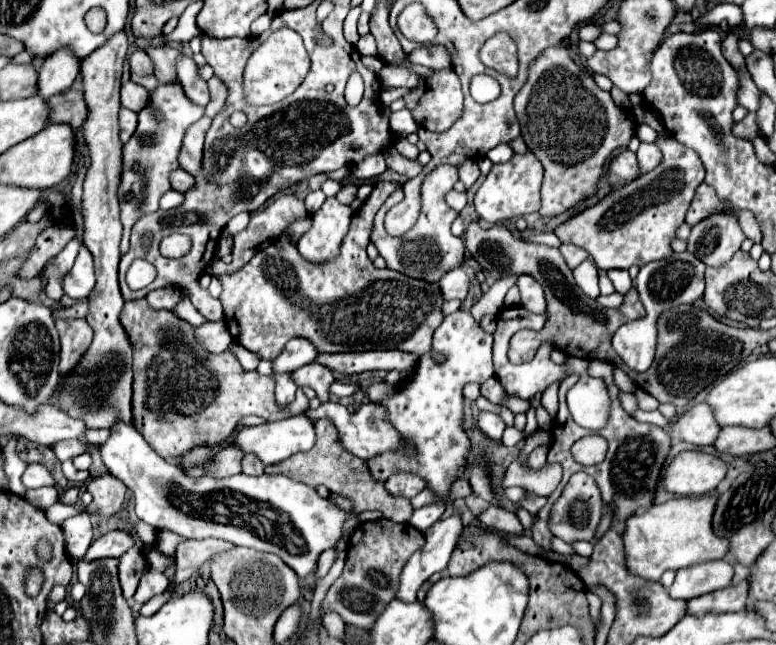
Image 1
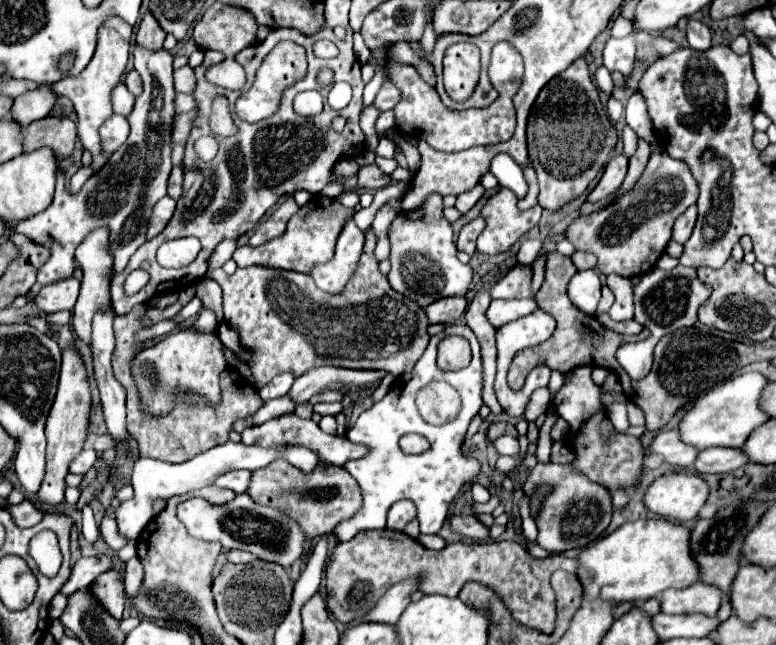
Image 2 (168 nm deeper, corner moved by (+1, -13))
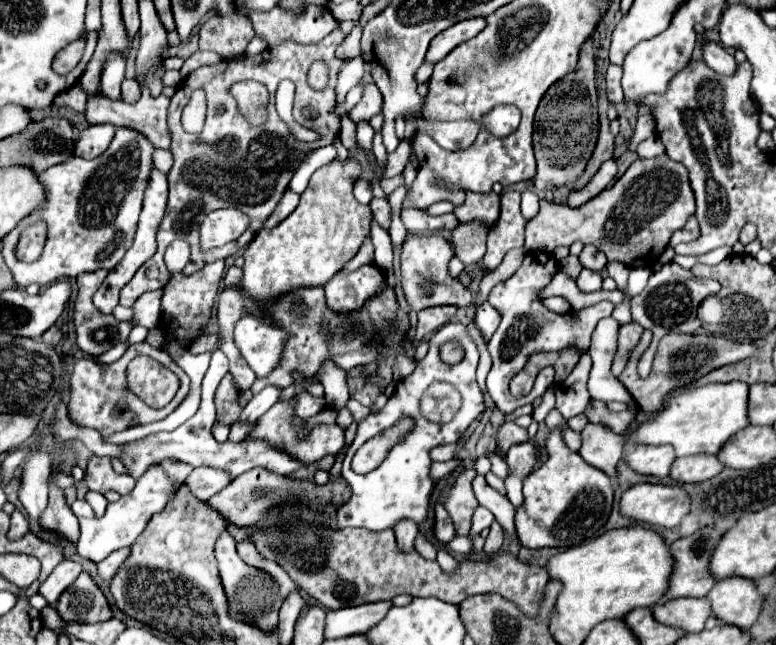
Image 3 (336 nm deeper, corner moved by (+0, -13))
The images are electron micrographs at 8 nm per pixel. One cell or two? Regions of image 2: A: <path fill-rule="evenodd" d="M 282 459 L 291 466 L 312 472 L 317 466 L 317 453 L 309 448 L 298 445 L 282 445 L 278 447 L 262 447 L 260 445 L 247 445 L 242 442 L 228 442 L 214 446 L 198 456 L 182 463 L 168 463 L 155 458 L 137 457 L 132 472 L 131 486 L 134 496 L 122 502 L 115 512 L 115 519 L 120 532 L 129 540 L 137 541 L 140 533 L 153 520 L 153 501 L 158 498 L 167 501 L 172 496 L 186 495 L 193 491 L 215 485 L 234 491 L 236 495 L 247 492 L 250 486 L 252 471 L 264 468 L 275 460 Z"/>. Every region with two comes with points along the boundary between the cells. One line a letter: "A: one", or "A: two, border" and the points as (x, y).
A: two, border (251, 472), (242, 468), (232, 469), (223, 473), (214, 484)

